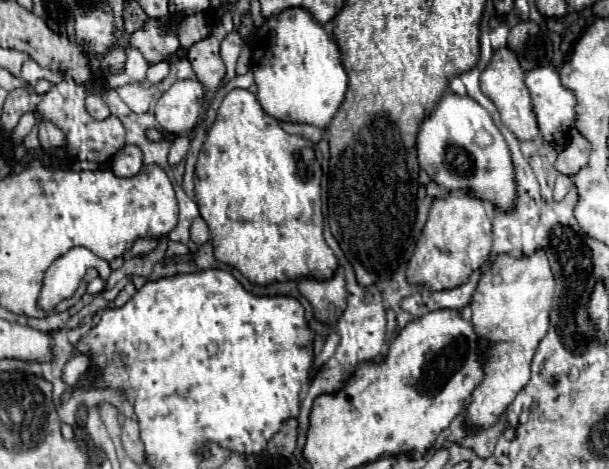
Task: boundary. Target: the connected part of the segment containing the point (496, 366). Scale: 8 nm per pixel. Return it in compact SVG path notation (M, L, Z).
M538 249L534 255L522 259L512 259L510 255L500 253L492 267L482 273L472 297L472 323L478 335L488 341L488 347L484 359L484 379L472 391L472 401L468 405L466 419L470 425L494 425L500 413L530 381L534 351L548 331L554 289L556 285L544 249Z

